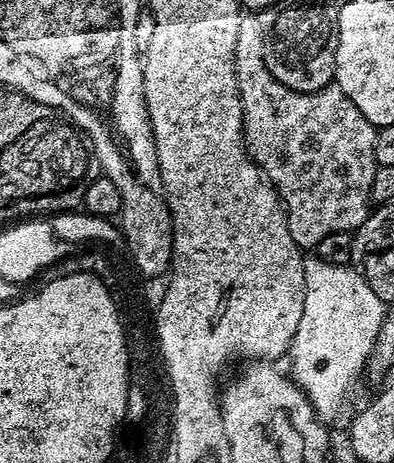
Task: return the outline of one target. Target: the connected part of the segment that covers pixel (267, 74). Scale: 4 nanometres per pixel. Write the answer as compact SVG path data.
M244 16L240 19L240 27L238 28L238 44L234 44L234 68L236 69L236 83L238 84L238 92L242 104L242 112L244 113L244 144L252 161L260 167L261 170L266 169L266 150L272 152L268 156L276 158L276 162L270 162L270 176L268 181L275 186L282 186L282 192L279 194L280 201L286 207L286 217L288 220L288 231L290 236L294 236L297 246L301 248L315 248L318 240L323 240L326 236L330 236L334 232L355 232L361 224L368 219L370 213L370 203L372 202L371 186L374 184L374 174L378 167L376 161L376 135L377 127L370 124L370 120L366 120L366 116L362 116L362 112L358 112L358 108L346 96L346 92L342 92L342 88L338 85L324 86L320 90L315 90L312 94L303 94L297 90L286 88L276 79L273 74L266 68L264 63L264 41L262 40L262 32L260 31L260 19L256 16Z

